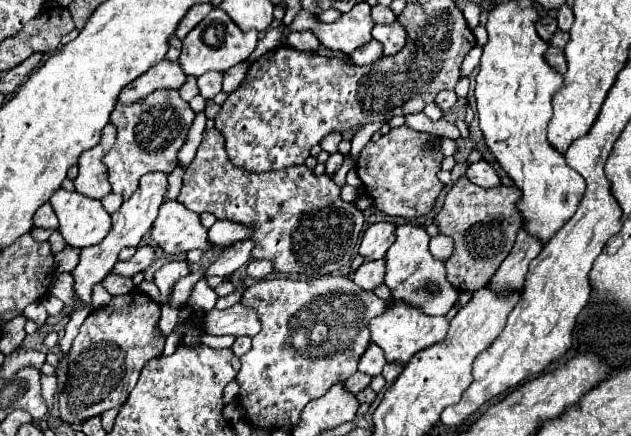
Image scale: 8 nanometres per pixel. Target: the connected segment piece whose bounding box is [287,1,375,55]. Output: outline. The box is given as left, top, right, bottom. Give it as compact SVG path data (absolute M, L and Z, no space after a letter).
M365 1L357 3L351 11L343 13L335 23L323 23L315 19L311 13L301 11L295 23L289 25L287 33L311 31L313 35L317 35L321 45L333 51L343 51L345 55L351 55L355 49L371 41L371 29L375 23L369 11L371 7Z

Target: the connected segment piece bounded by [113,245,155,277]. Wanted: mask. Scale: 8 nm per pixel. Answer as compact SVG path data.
M149 245L137 247L137 253L135 253L129 261L119 261L119 263L115 263L113 273L133 277L133 275L145 271L147 267L151 267L153 261L155 261L155 247L149 247Z

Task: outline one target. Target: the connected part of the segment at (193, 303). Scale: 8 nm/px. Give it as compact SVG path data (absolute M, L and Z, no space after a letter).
M201 277L199 283L193 287L189 307L201 307L209 311L211 307L215 307L215 301L217 301L217 293L207 285L207 279Z

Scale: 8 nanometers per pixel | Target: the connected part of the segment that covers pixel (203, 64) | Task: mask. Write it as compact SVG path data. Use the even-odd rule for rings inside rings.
M215 7L203 21L199 21L199 25L195 29L191 29L187 33L187 37L183 39L183 51L181 51L181 67L185 71L185 75L193 75L199 77L207 71L221 71L225 73L227 69L231 69L233 65L245 61L255 45L257 45L257 31L249 31L243 33L235 21L231 21L231 17L227 17L227 13L223 13L223 9Z

